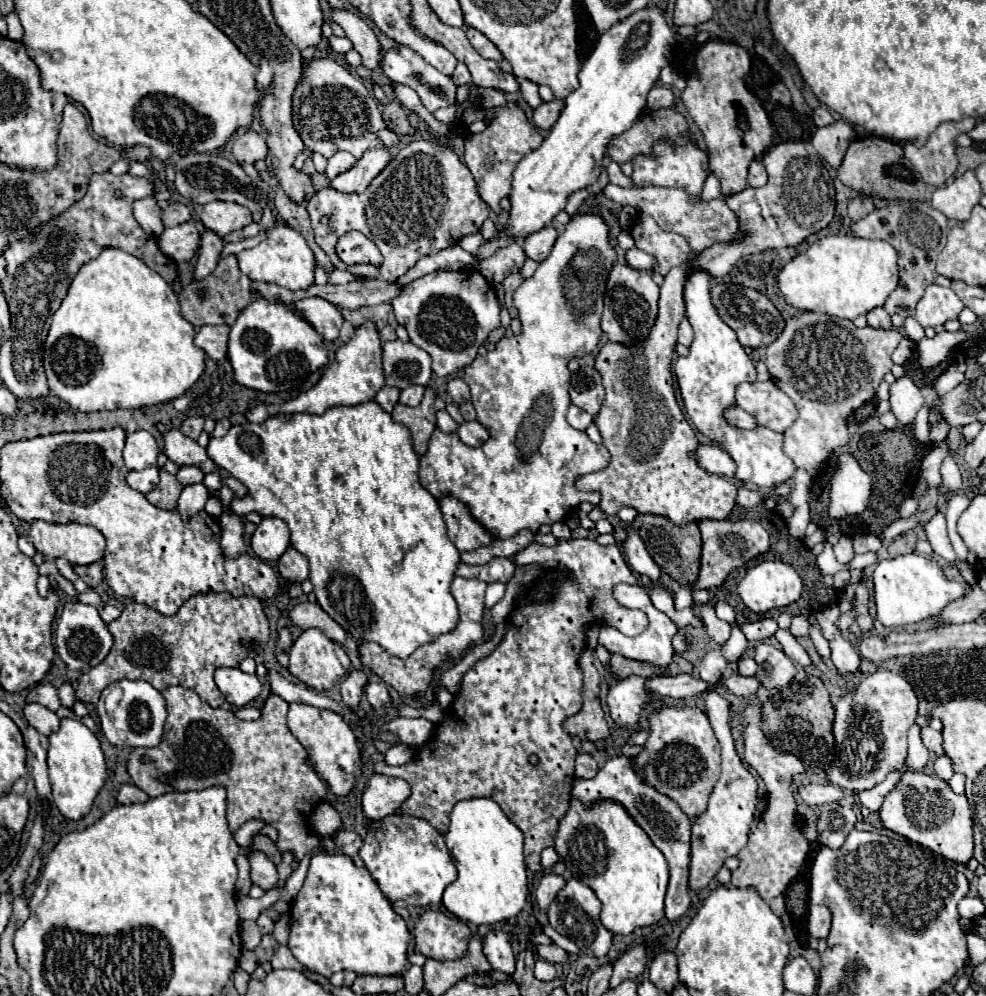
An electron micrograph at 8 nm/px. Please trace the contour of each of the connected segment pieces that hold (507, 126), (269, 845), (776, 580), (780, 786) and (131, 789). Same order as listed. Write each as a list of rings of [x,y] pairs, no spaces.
[[[508,102],[506,108],[492,108],[486,110],[488,116],[496,116],[488,122],[488,128],[482,134],[472,134],[464,138],[464,162],[470,168],[480,198],[494,210],[500,212],[500,200],[510,194],[512,190],[512,170],[532,150],[536,150],[542,142],[542,134],[526,120],[526,114],[514,104]]]
[[[258,834],[258,836],[254,838],[254,842],[252,842],[252,848],[264,852],[274,864],[280,864],[280,862],[282,862],[282,852],[276,848],[276,844],[274,844],[268,836],[260,836],[260,834]]]
[[[760,562],[738,582],[737,593],[752,612],[765,613],[796,602],[802,594],[802,580],[790,564]]]
[[[748,704],[748,708],[744,710],[744,718],[748,722],[744,730],[744,742],[746,742],[744,758],[764,780],[768,790],[768,806],[756,830],[750,834],[746,848],[738,852],[740,866],[732,872],[732,884],[736,888],[754,888],[762,896],[762,900],[770,902],[772,898],[780,896],[786,890],[790,880],[796,878],[808,854],[808,842],[802,836],[804,824],[798,818],[796,802],[790,790],[790,778],[794,774],[802,774],[806,768],[796,756],[780,754],[768,744],[766,736],[760,730],[760,704]]]
[[[124,784],[120,788],[118,796],[116,796],[118,804],[136,804],[136,802],[146,802],[148,798],[150,796],[144,790],[140,790],[138,786],[134,786],[134,784]]]

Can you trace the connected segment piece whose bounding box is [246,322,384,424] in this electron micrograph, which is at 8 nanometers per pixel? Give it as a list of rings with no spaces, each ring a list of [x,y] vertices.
[[[366,322],[360,328],[356,328],[356,336],[336,352],[334,364],[330,364],[326,368],[326,372],[322,374],[320,382],[314,388],[310,388],[308,392],[304,392],[298,398],[288,400],[284,404],[272,404],[272,406],[260,404],[260,406],[252,408],[246,414],[246,418],[250,422],[260,424],[260,422],[266,422],[268,418],[272,418],[272,414],[298,414],[298,412],[324,414],[324,410],[334,408],[334,406],[356,406],[362,402],[370,402],[382,386],[384,386],[382,346],[380,346],[376,326],[372,322]]]

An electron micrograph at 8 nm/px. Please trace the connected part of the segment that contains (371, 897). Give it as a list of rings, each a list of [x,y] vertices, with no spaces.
[[[316,854],[310,858],[308,876],[304,880],[302,890],[292,902],[292,932],[288,948],[296,956],[300,964],[308,970],[318,972],[330,978],[334,972],[352,970],[358,976],[374,974],[374,976],[400,976],[406,972],[408,964],[408,944],[410,932],[400,914],[392,910],[390,900],[380,892],[376,880],[370,876],[366,868],[354,866],[354,862],[344,854]]]

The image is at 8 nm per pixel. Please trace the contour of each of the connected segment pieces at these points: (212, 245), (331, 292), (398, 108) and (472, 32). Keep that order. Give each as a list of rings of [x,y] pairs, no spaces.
[[[210,230],[202,232],[202,244],[198,250],[198,262],[194,268],[194,280],[204,280],[218,264],[220,260],[220,252],[222,252],[224,240],[216,234],[212,234]]]
[[[360,280],[360,282],[348,282],[342,286],[332,286],[332,284],[312,284],[306,290],[298,290],[302,298],[308,296],[320,296],[328,302],[332,302],[338,308],[362,308],[362,306],[376,306],[382,302],[390,302],[404,290],[402,284],[398,282],[384,282],[384,280]]]
[[[388,102],[384,106],[384,120],[388,124],[388,128],[392,132],[396,132],[398,136],[404,136],[410,132],[410,122],[408,122],[408,114],[404,110],[404,106],[400,102]]]
[[[468,28],[466,34],[468,34],[470,44],[476,48],[476,52],[478,52],[480,56],[490,58],[490,60],[496,60],[496,62],[502,60],[502,52],[500,52],[500,50],[482,34],[482,32],[478,32],[476,28]]]

